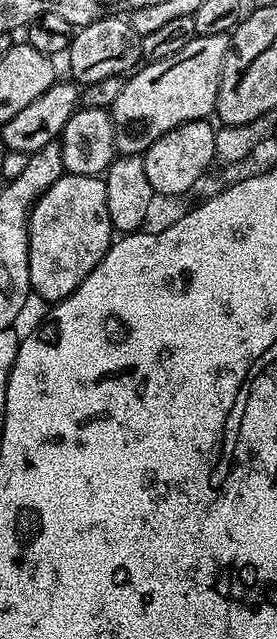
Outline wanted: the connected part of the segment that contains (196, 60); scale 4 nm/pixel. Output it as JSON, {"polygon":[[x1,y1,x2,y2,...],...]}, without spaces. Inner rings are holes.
{"polygon":[[229,34,196,36,182,51,170,55,167,59,158,59,141,64,125,80,118,99,110,107,112,114,112,130,117,154,142,155,166,131,178,127,187,121,203,121,211,118,216,111,218,87,222,79,222,63,230,48]]}

